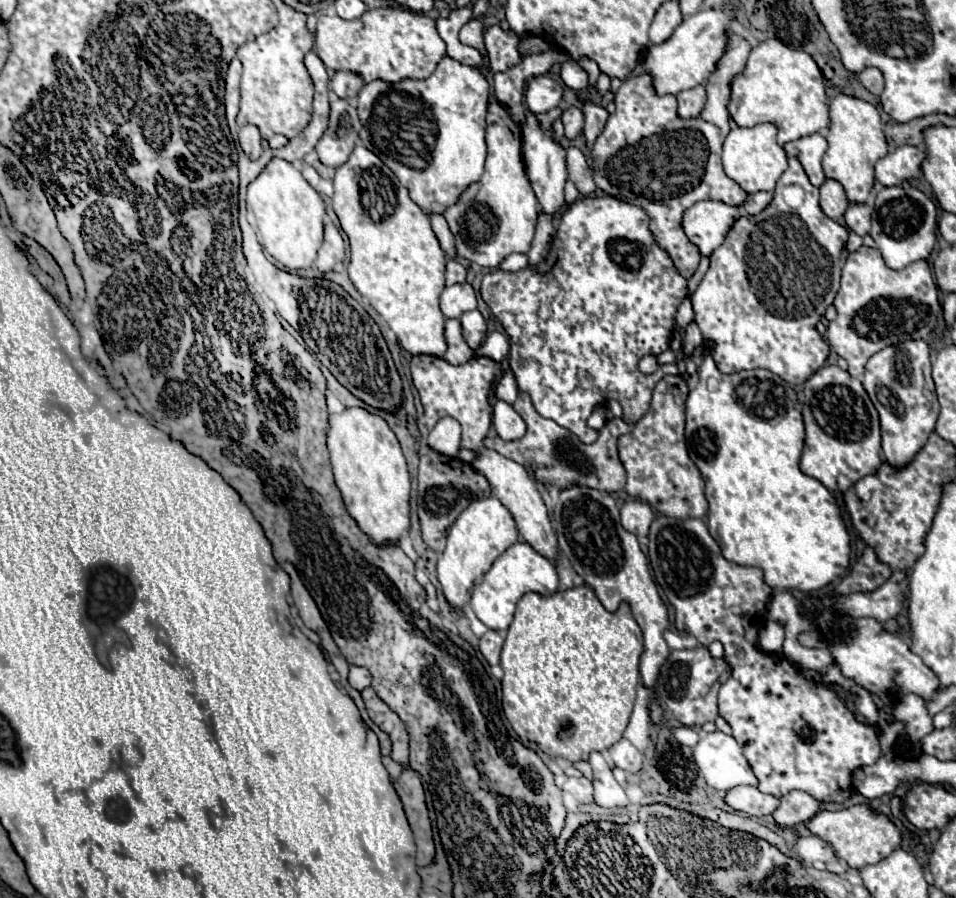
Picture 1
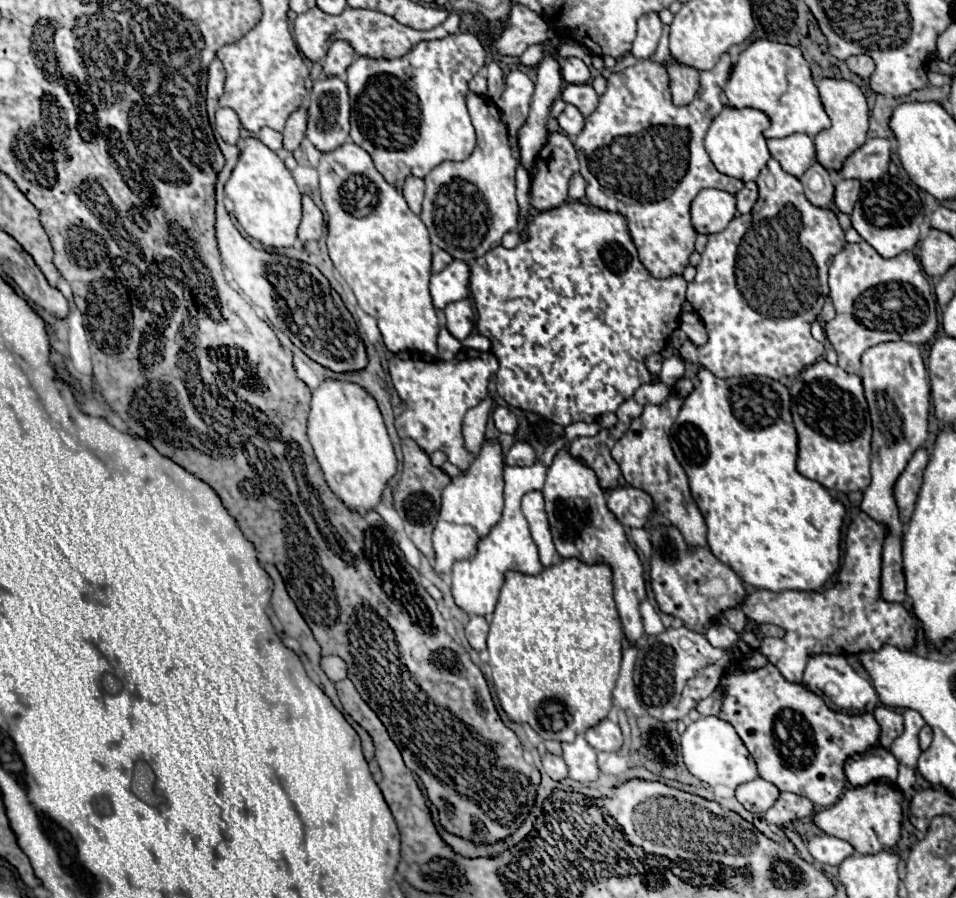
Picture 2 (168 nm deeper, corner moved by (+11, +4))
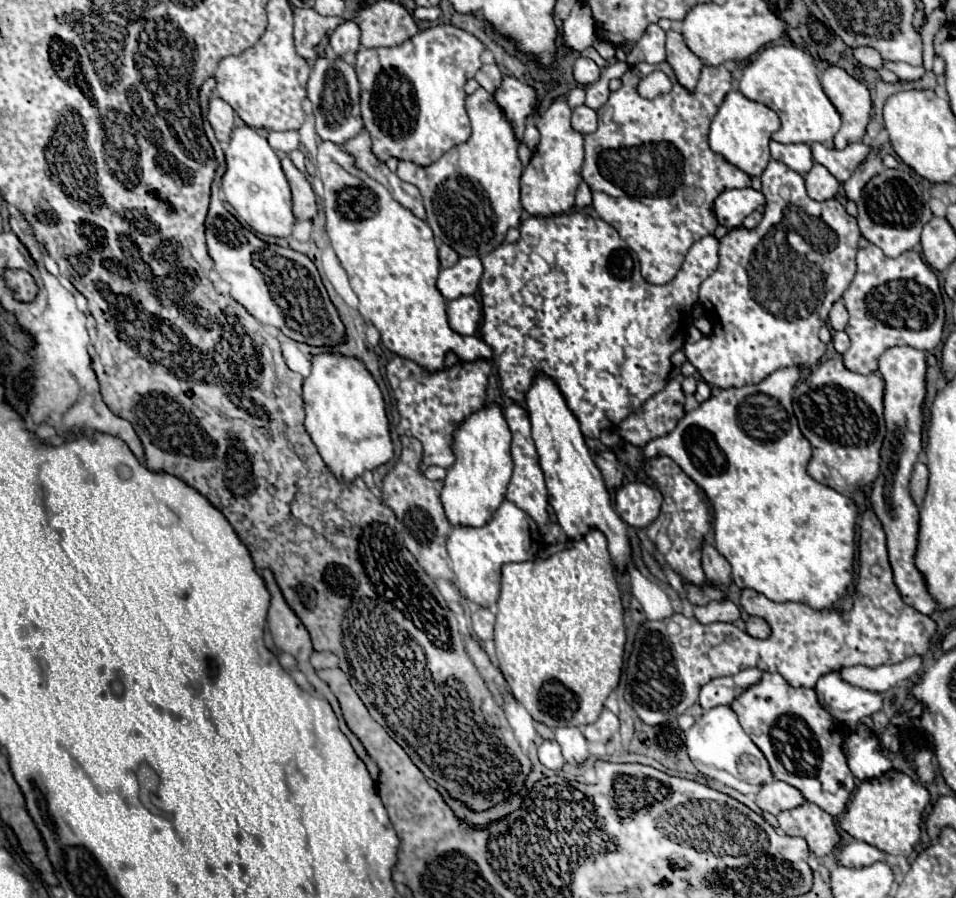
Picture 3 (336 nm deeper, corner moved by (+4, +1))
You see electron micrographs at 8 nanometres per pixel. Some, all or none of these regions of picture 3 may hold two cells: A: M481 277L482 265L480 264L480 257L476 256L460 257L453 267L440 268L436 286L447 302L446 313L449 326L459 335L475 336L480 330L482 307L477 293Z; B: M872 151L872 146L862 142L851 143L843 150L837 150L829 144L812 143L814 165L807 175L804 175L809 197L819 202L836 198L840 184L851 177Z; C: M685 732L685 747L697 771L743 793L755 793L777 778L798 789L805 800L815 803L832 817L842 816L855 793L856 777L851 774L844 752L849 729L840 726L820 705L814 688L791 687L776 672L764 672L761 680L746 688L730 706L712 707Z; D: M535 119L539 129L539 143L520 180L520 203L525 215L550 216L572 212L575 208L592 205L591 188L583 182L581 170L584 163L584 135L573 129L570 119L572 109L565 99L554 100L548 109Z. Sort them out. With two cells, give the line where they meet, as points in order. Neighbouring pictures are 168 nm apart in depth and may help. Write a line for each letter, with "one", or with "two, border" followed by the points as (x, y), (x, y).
A: two, border (476, 295), (459, 296), (447, 302)
B: two, border (814, 162), (822, 164), (840, 183)
C: two, border (730, 706), (744, 732), (764, 756), (774, 777)
D: two, border (582, 181), (575, 189), (576, 207)

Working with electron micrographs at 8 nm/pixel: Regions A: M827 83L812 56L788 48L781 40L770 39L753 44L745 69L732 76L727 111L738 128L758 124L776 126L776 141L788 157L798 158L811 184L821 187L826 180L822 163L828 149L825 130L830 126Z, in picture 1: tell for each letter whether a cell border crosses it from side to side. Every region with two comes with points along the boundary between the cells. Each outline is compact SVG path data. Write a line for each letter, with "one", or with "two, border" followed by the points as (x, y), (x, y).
A: two, border (822, 133), (811, 133), (787, 141), (781, 146)

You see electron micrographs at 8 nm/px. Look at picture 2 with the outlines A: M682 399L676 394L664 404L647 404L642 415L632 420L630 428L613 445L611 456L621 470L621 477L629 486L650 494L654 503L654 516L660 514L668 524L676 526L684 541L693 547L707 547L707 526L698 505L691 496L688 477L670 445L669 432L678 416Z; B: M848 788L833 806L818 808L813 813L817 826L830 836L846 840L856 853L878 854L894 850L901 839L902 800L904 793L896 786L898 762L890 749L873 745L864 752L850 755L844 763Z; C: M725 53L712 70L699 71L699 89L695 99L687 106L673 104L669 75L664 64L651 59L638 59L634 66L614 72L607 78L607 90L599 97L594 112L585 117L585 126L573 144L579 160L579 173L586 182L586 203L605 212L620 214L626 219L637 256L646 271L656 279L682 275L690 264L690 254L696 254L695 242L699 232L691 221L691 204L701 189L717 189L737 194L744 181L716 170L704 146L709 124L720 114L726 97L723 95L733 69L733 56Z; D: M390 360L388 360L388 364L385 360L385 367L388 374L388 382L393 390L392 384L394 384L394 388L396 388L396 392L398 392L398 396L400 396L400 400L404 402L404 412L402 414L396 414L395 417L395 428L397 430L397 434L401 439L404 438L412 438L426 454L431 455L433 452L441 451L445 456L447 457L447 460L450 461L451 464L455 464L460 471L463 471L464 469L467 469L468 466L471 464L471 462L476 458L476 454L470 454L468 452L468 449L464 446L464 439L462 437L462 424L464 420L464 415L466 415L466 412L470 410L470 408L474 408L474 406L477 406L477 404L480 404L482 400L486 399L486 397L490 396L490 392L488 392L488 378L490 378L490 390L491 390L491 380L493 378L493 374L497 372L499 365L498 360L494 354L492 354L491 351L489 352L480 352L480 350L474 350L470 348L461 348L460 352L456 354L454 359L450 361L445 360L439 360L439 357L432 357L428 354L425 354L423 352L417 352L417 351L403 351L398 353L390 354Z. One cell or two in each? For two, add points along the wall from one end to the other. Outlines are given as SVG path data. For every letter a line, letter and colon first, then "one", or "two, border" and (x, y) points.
A: one
B: two, border (894, 783), (880, 778), (868, 781), (862, 785), (848, 786)
C: one
D: one

